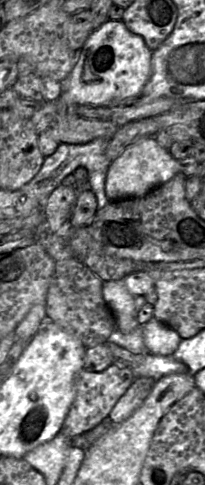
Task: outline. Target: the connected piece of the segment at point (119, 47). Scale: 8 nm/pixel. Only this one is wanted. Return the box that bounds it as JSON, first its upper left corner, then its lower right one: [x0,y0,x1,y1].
[61,20,152,105]

